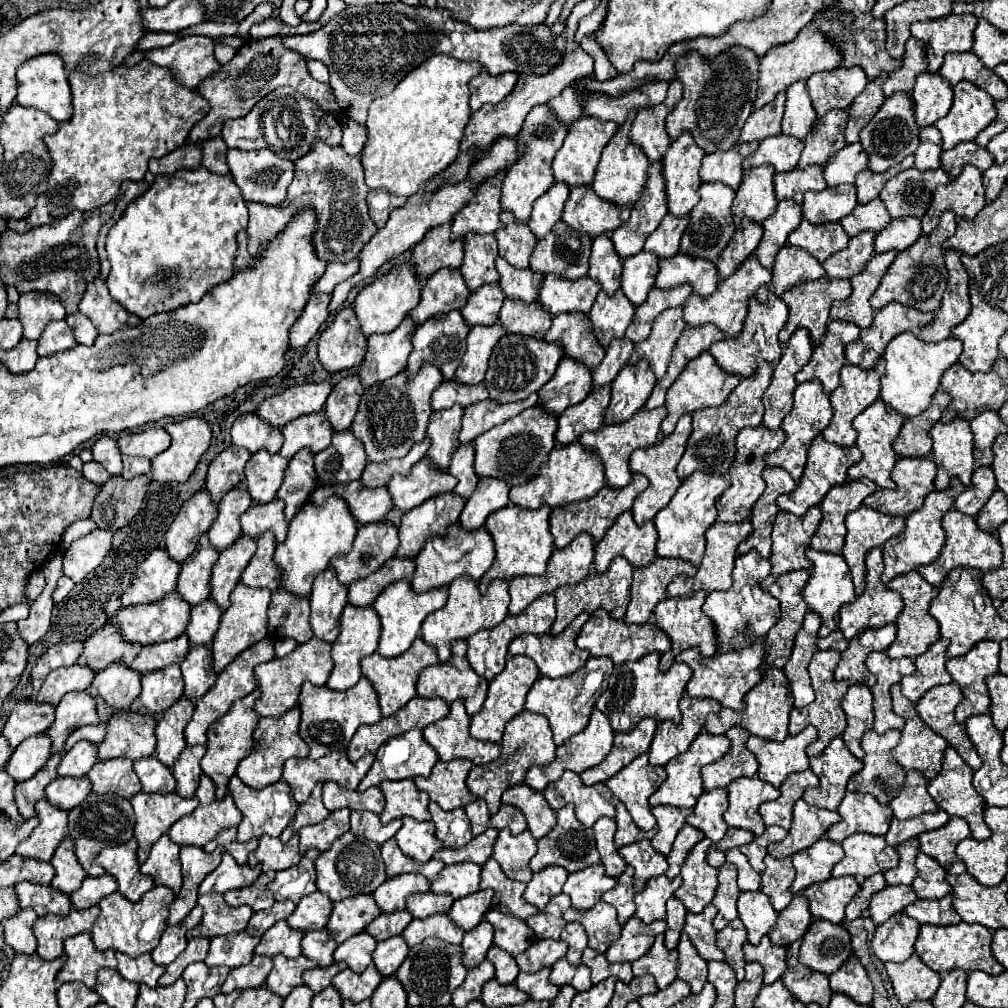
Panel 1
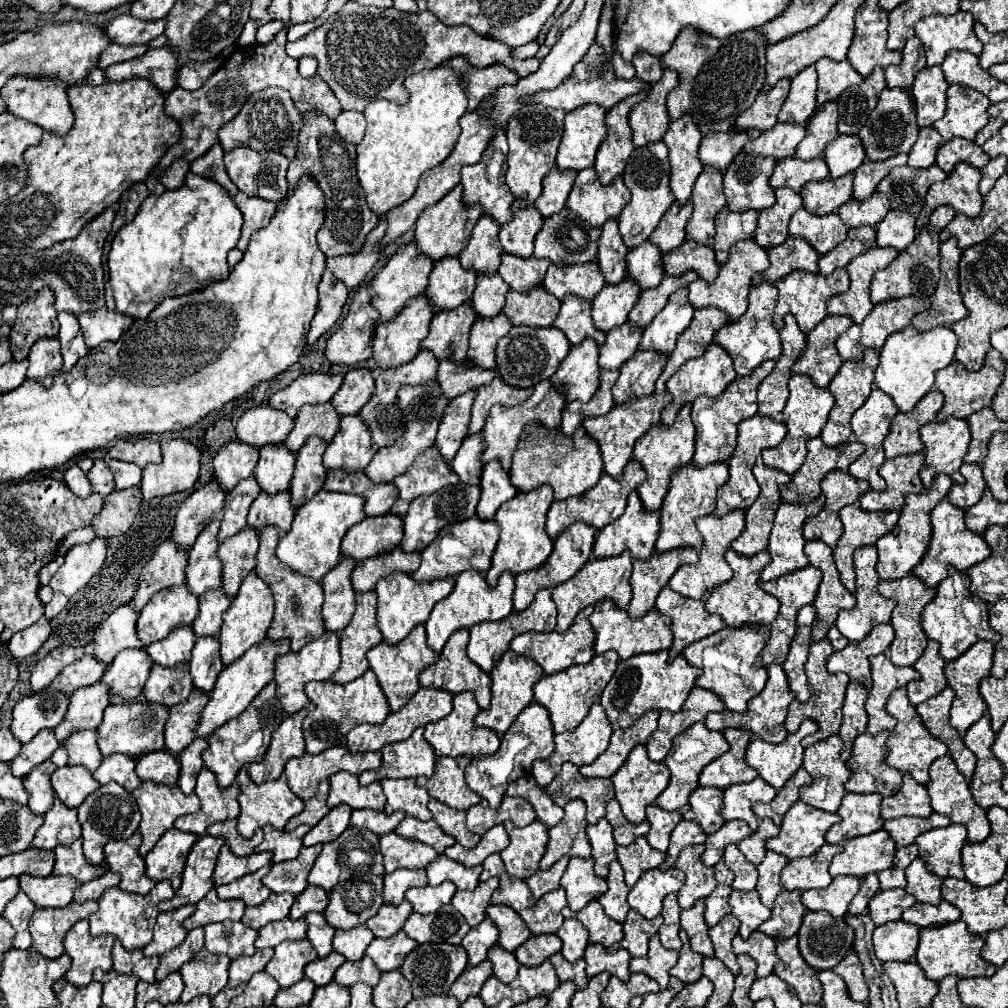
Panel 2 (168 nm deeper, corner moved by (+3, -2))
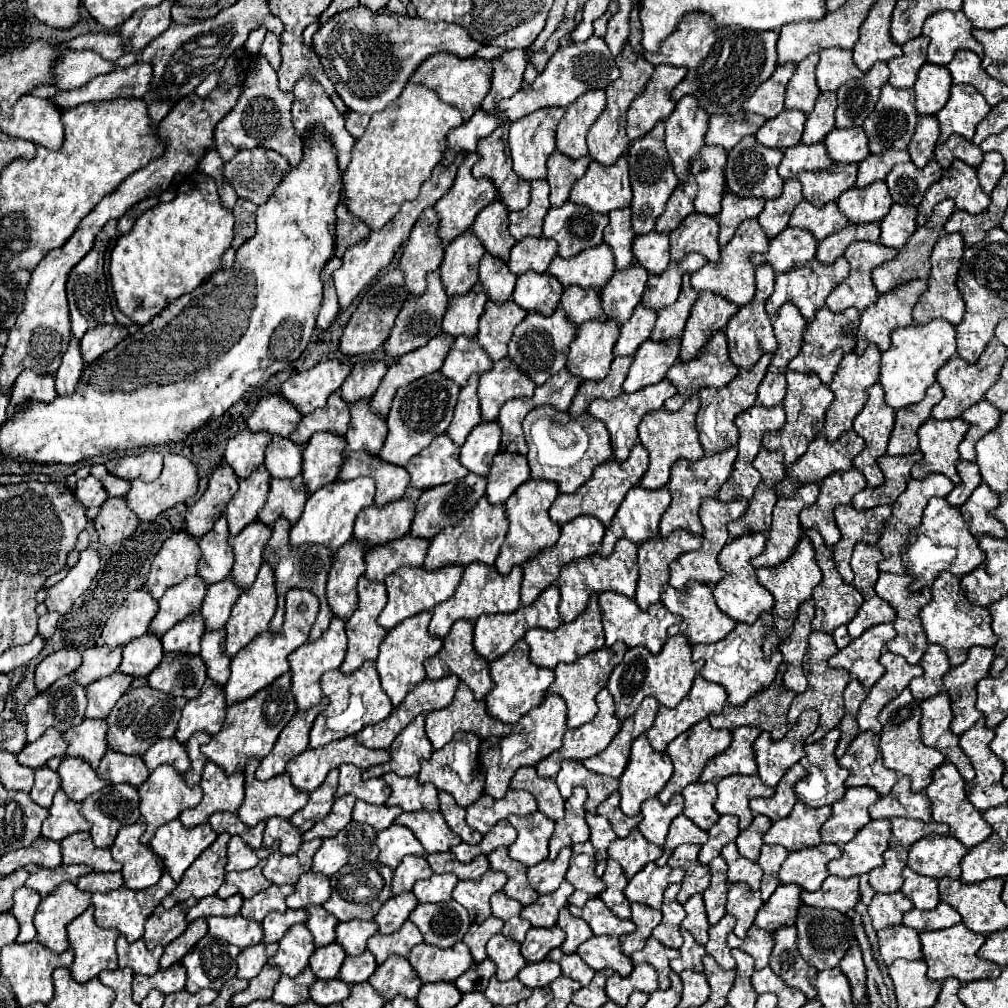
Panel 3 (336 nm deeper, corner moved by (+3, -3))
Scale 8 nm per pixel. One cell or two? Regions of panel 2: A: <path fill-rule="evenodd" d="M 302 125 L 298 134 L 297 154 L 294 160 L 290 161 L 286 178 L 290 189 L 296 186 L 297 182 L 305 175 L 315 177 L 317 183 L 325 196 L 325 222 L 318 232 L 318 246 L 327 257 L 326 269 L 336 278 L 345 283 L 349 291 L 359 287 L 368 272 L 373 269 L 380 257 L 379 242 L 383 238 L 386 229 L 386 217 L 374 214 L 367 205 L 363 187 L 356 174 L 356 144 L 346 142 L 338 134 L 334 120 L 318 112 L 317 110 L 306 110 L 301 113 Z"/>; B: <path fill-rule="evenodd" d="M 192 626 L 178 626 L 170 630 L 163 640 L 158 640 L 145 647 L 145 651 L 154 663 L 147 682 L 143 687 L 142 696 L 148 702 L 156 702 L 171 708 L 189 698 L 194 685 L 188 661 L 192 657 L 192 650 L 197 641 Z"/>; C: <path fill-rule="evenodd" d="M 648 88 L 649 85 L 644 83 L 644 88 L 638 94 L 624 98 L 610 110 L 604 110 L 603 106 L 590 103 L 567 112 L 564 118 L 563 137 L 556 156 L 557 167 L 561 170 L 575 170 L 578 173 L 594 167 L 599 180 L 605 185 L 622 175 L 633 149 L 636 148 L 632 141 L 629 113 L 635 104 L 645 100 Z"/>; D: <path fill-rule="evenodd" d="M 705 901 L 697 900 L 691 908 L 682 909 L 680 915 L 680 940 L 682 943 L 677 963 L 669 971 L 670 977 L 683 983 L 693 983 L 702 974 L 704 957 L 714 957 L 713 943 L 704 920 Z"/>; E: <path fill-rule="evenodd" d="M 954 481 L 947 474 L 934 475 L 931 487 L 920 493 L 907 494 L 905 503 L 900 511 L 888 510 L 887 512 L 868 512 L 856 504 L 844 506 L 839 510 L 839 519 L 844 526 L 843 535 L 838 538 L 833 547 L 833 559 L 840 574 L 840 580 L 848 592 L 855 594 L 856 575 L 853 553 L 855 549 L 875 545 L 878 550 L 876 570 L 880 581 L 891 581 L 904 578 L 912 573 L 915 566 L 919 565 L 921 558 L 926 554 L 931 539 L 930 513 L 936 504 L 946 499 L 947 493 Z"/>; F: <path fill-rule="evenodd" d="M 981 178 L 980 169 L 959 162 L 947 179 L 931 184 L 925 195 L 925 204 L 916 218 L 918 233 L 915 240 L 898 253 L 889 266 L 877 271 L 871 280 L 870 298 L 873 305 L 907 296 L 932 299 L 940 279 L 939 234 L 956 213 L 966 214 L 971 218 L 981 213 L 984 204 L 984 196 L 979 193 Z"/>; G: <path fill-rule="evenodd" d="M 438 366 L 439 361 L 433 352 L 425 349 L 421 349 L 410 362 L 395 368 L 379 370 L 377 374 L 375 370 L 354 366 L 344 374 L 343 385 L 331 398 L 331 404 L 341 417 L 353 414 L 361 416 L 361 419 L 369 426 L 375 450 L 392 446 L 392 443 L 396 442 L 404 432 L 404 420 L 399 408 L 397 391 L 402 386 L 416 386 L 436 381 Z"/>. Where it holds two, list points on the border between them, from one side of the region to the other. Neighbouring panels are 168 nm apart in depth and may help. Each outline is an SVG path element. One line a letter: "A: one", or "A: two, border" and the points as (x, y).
A: two, border (380, 215), (377, 224), (365, 237), (363, 246), (357, 253), (327, 258)
B: two, border (187, 662), (182, 661), (169, 666), (159, 663), (154, 664)
C: two, border (606, 110), (604, 115), (606, 136), (596, 150), (594, 166)
D: two, border (680, 929), (686, 933), (690, 947), (703, 957)
E: two, border (899, 511), (898, 518), (893, 527), (881, 535), (875, 544)
F: two, border (955, 213), (950, 205), (939, 205), (930, 214), (928, 221), (919, 231)
G: two, border (375, 373), (373, 377), (374, 392), (362, 406), (359, 413)

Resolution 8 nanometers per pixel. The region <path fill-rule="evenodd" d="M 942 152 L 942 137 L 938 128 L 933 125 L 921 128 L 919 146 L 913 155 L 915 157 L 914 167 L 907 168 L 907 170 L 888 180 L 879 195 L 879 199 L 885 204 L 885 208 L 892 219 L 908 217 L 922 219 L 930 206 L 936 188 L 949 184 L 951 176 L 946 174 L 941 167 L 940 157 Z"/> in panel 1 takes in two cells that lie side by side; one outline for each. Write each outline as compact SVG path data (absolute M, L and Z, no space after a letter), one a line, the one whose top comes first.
M936 126L921 128L919 133L919 146L914 152L914 167L918 170L937 170L941 167L942 137Z
M942 167L937 170L907 168L886 182L879 199L892 219L925 216L937 187L949 184L951 176Z

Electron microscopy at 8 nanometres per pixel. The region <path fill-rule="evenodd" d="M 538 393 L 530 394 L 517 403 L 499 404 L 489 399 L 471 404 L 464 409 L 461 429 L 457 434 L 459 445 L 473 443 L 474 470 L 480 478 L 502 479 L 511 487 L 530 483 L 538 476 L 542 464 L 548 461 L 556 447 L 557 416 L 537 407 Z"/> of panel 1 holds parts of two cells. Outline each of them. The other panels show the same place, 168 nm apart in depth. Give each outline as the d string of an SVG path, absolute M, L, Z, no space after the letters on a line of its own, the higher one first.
M538 393L530 394L526 400L517 403L499 404L489 399L471 404L464 409L461 429L457 434L459 445L471 444L480 434L487 432L494 426L503 424L509 418L518 416L527 408L537 406Z
M534 406L480 434L473 440L476 475L480 478L502 479L503 483L511 487L530 483L530 480L540 474L542 464L548 461L553 448L557 445L555 443L557 427L557 416Z

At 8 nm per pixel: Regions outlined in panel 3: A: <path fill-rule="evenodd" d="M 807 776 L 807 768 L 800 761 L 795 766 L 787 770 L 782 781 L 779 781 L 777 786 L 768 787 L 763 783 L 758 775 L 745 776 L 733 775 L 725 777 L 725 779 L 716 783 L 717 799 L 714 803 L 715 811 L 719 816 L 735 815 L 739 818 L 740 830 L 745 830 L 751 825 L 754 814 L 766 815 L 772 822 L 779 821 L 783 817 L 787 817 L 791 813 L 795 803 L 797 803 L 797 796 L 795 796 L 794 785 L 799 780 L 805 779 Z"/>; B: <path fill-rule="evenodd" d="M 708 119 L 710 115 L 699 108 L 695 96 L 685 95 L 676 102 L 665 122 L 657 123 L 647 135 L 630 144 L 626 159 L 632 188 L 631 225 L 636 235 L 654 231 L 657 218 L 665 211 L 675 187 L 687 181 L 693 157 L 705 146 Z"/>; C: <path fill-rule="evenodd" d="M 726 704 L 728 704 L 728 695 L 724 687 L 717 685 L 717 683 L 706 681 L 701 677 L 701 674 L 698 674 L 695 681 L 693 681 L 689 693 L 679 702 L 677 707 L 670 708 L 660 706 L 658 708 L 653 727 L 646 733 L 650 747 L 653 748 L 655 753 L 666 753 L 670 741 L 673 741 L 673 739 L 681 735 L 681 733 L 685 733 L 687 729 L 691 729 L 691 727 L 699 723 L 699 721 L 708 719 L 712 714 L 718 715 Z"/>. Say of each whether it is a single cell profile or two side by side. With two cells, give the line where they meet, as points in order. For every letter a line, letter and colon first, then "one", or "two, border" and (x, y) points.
A: two, border (774, 788), (774, 792), (768, 797), (755, 797), (748, 803), (748, 806), (754, 813)
B: two, border (664, 122), (663, 144), (671, 161), (674, 175), (680, 182)
C: one

